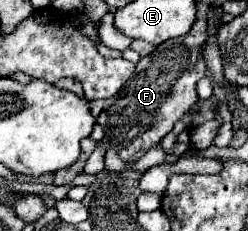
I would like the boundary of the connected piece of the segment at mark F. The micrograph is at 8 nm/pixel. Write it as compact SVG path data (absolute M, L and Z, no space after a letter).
M196 19L190 33L178 39L168 39L154 53L140 59L134 75L126 85L108 99L90 101L96 121L104 129L104 139L116 149L118 157L134 165L148 149L158 145L174 123L198 101L196 83L206 75L202 61L202 43L206 41L206 19Z

